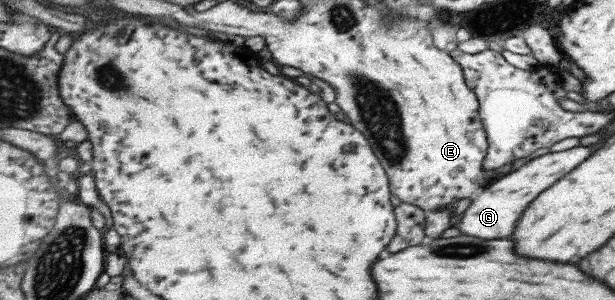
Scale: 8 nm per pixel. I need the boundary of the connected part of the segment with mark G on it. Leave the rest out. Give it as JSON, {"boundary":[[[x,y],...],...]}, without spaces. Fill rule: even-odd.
{"boundary":[[[577,145],[558,152],[547,152],[536,155],[526,161],[521,167],[510,171],[500,178],[495,178],[492,186],[488,190],[482,190],[482,194],[470,202],[470,206],[462,213],[460,221],[452,224],[466,236],[476,236],[476,238],[506,238],[512,234],[522,210],[526,204],[530,204],[542,190],[546,190],[550,184],[554,184],[558,178],[574,170],[582,160],[586,160],[596,146]]]}

